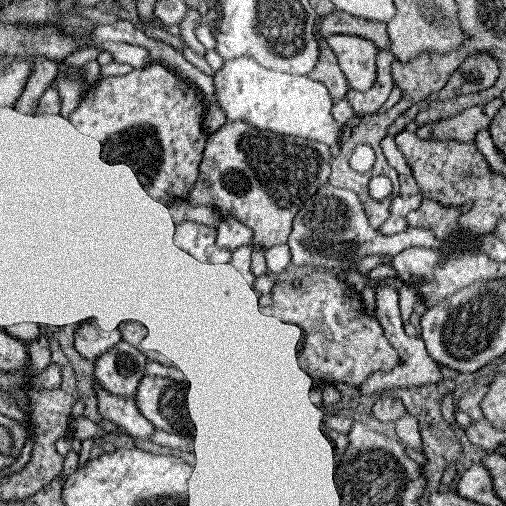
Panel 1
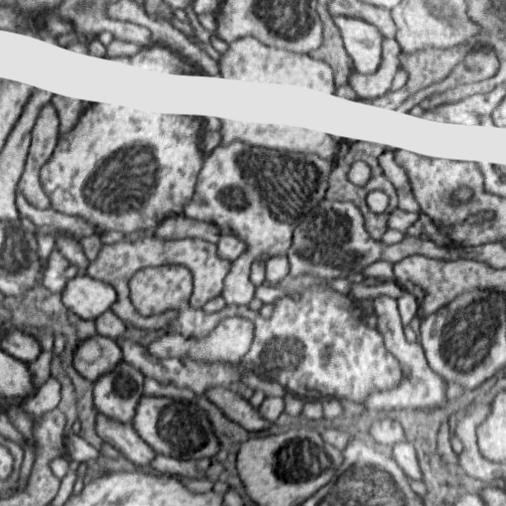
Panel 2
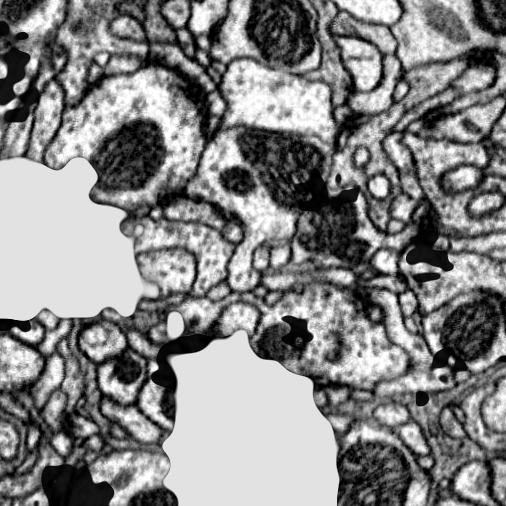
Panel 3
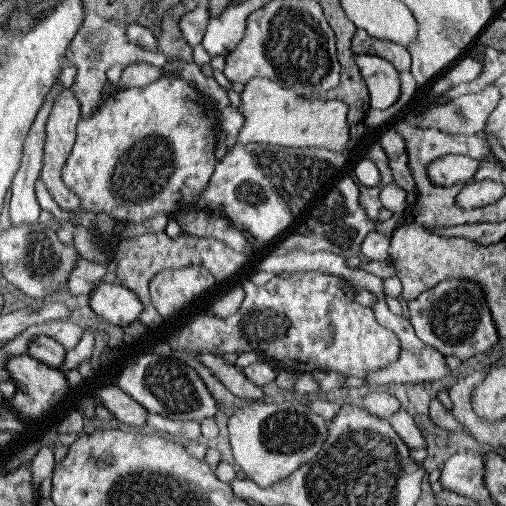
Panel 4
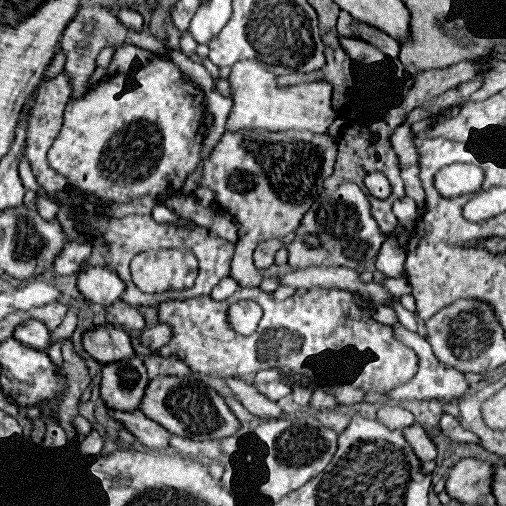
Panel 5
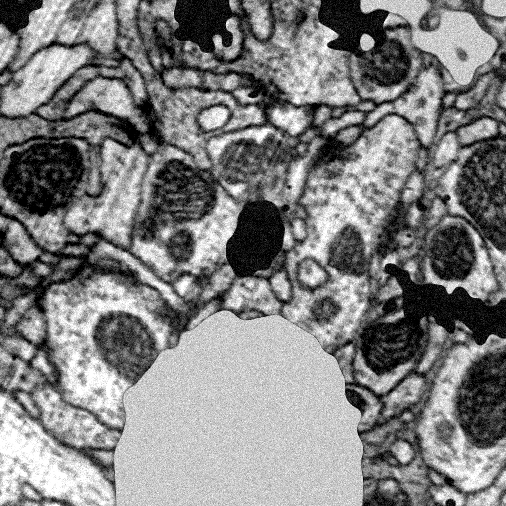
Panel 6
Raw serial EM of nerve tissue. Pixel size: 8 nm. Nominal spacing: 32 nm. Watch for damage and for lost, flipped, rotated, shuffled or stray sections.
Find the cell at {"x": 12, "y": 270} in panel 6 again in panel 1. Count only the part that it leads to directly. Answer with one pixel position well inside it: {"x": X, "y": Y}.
{"x": 172, "y": 10}

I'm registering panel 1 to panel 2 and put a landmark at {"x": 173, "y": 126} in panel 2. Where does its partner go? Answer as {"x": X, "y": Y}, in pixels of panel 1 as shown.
{"x": 176, "y": 107}

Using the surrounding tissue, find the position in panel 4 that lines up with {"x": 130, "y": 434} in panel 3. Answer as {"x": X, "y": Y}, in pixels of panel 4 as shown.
{"x": 111, "y": 413}

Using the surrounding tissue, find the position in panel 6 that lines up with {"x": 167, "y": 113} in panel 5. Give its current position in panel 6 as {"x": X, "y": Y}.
{"x": 97, "y": 305}

